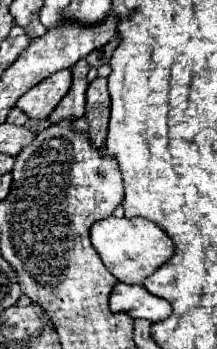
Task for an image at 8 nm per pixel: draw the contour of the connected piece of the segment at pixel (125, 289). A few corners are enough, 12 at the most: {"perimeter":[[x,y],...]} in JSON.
{"perimeter":[[121,282],[109,306],[149,322],[171,314],[167,300],[143,286]]}

